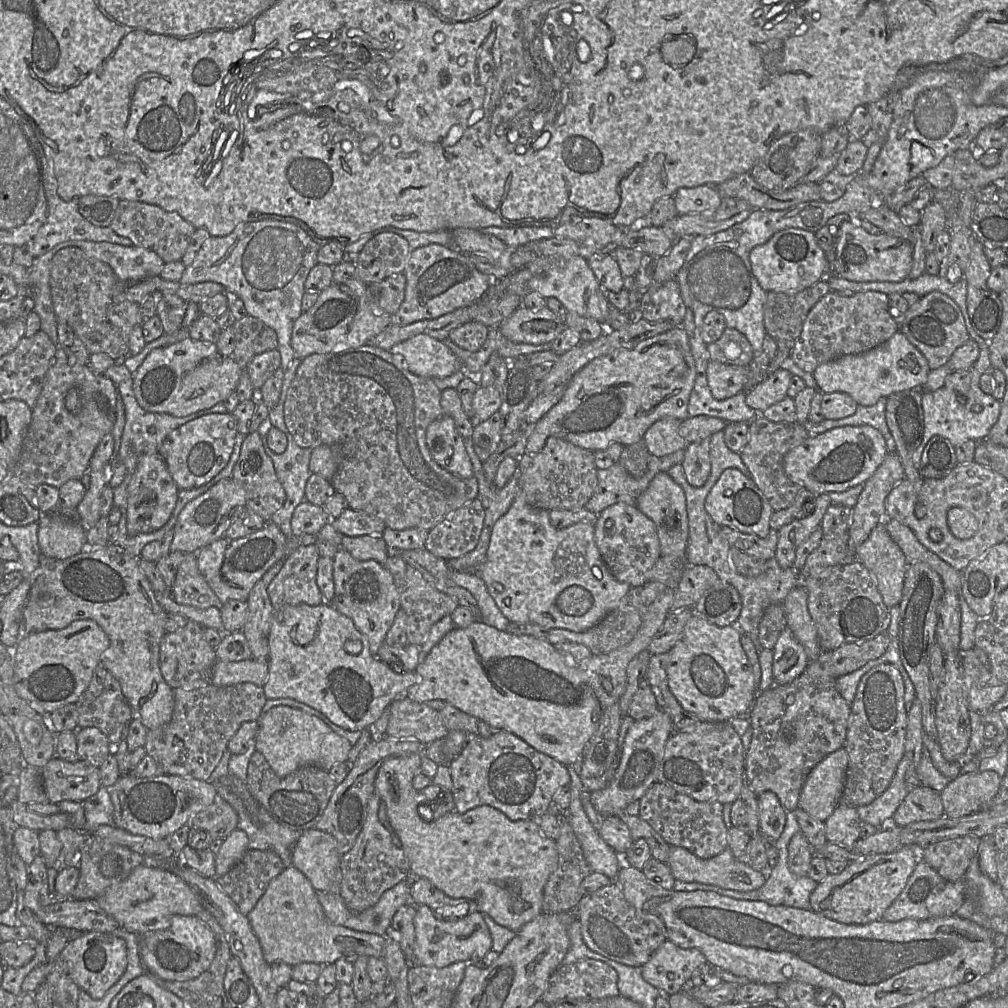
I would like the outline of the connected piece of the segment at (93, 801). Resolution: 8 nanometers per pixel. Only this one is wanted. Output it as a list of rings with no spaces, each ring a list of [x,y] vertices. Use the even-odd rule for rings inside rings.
[[[101,786],[97,793],[81,803],[83,803],[86,820],[84,832],[94,833],[101,825],[115,826],[114,807],[108,788]]]

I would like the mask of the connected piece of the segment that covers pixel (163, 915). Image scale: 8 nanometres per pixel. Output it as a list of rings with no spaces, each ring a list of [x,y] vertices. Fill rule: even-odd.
[[[147,865],[136,867],[127,878],[111,886],[100,895],[97,901],[99,906],[117,921],[120,928],[137,935],[168,928],[170,919],[174,915],[197,916],[203,910],[203,906],[194,891],[179,876],[165,868]]]

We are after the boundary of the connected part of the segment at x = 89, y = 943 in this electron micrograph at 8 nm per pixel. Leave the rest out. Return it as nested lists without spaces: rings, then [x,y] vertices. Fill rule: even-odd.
[[[84,932],[68,941],[60,957],[67,964],[69,974],[79,990],[86,991],[93,999],[101,999],[126,970],[127,945],[124,939],[112,933]]]

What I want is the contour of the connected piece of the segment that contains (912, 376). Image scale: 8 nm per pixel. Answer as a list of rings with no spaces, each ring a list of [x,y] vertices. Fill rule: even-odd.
[[[898,331],[887,341],[871,350],[844,355],[822,363],[812,374],[821,392],[844,392],[859,405],[872,406],[881,397],[887,397],[897,391],[923,389],[930,370],[925,356],[902,332]]]

